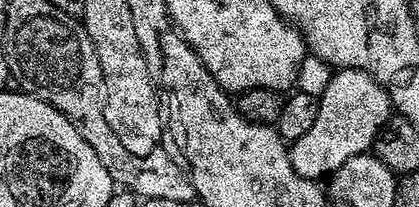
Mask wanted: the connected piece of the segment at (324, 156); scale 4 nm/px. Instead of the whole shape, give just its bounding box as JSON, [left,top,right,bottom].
[288,67,391,181]

